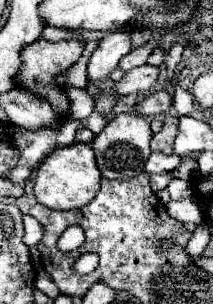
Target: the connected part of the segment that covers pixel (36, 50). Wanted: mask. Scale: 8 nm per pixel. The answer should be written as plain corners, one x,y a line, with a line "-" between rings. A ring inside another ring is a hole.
43,37
37,39
35,43
31,43
31,45
27,45
23,49
23,55
21,55
23,67
19,71
17,85
23,87
23,89
29,89
33,93
39,93
39,95
47,97
49,103
51,103
51,107
55,109
55,113
65,119
69,105
67,105
67,97
65,97
61,85
55,83
55,75
61,73
61,71
65,71
73,63
77,63
77,59
81,57
83,49
85,49
85,43
79,41
79,39
63,39
63,41
49,41
49,39
43,39

